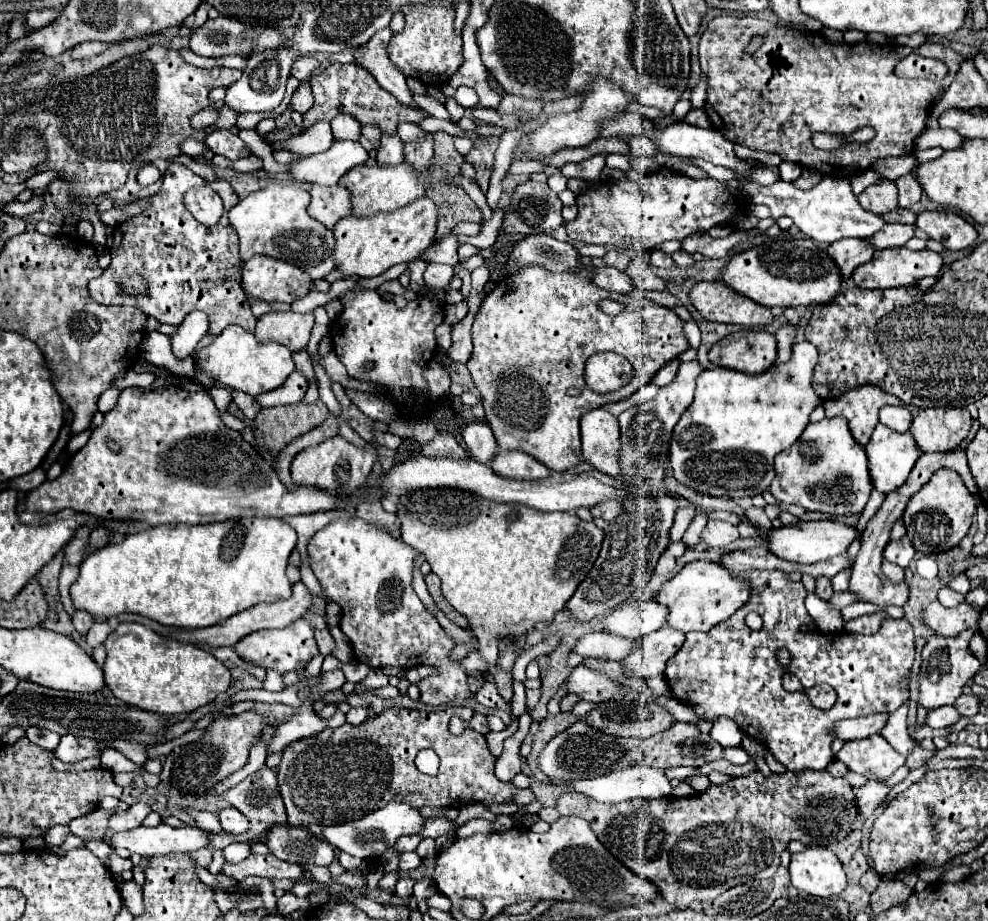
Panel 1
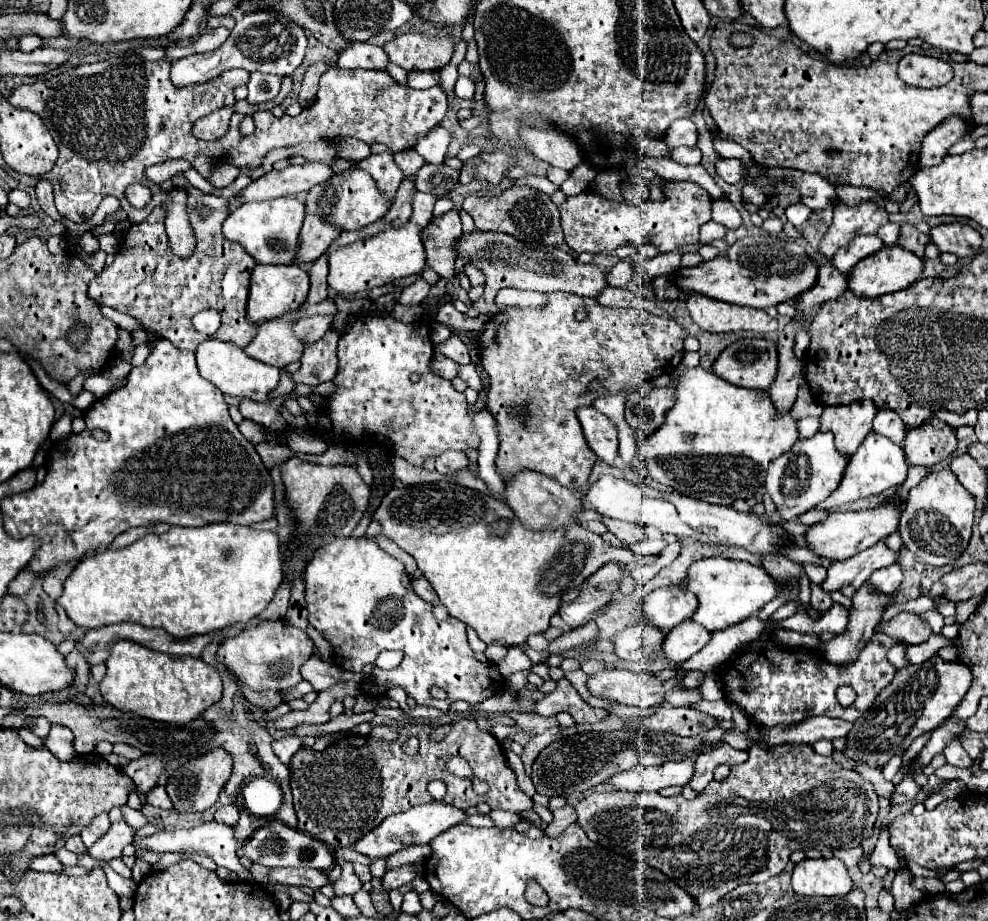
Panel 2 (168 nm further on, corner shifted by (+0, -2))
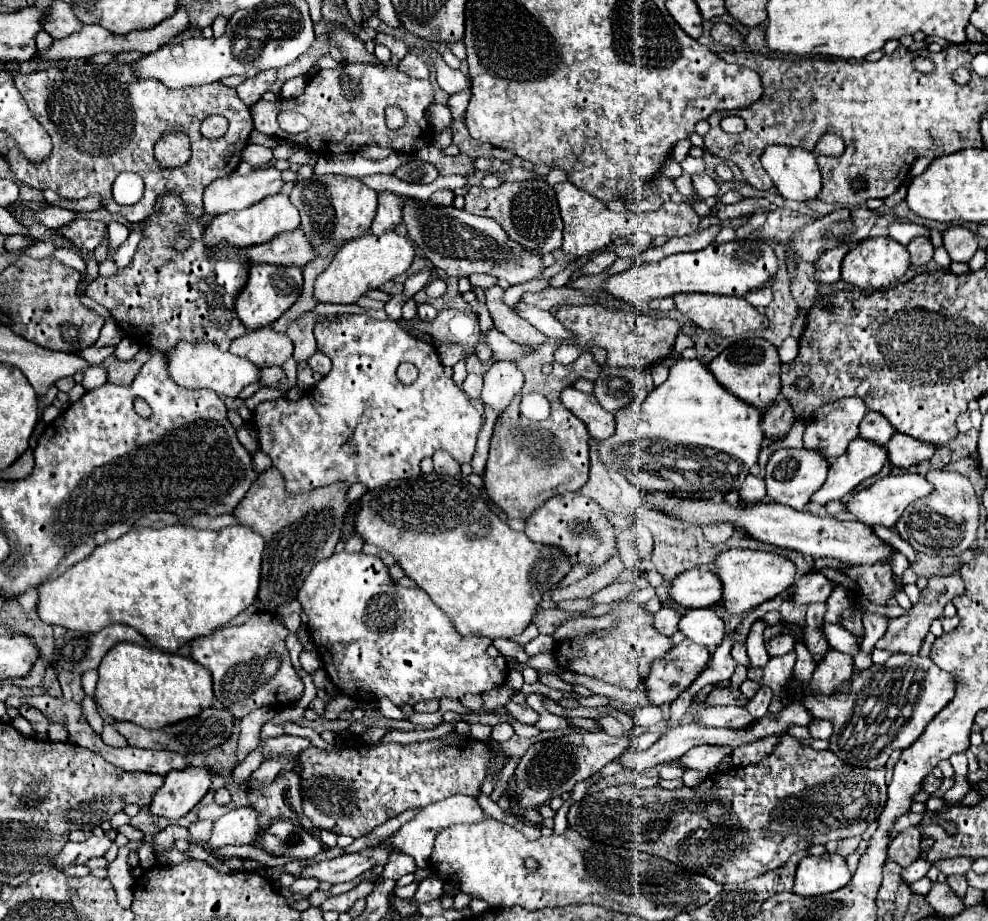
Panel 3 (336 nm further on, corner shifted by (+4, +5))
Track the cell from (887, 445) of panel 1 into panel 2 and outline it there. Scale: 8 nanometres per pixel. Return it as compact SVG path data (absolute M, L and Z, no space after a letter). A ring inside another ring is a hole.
M870 433L862 441L862 445L858 447L858 451L850 457L850 461L846 465L846 471L842 475L842 483L838 485L838 491L834 491L834 495L830 495L830 499L826 499L824 503L820 503L818 507L838 509L838 507L842 507L846 503L852 503L852 501L858 501L862 497L888 491L894 485L904 483L906 481L906 475L908 475L908 461L904 457L902 447L896 445L896 443L892 443L884 435Z

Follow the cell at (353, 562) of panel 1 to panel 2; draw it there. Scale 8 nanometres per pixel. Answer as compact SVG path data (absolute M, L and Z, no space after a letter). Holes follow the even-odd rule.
M334 539L330 545L316 551L314 559L308 563L304 571L304 585L306 585L306 603L308 603L308 621L312 627L316 627L324 639L332 645L332 657L334 663L346 671L362 673L362 667L366 663L374 663L376 657L390 649L390 651L402 651L402 663L390 671L372 667L372 681L364 681L362 689L372 695L384 695L390 687L402 687L408 697L414 697L418 705L430 705L438 707L442 711L448 711L450 703L454 701L466 701L470 705L476 705L484 699L490 699L490 695L496 695L504 689L504 677L498 671L494 663L480 663L474 657L472 647L466 639L466 625L458 619L446 619L438 621L432 613L432 605L422 601L412 589L410 579L406 575L404 565L390 557L384 549L378 547L376 541L370 539ZM440 687L448 693L446 701L432 699L430 689Z

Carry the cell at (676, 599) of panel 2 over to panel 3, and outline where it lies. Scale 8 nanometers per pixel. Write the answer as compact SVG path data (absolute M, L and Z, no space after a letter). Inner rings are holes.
M686 570L670 582L670 596L684 608L708 608L722 598L722 584L712 570Z

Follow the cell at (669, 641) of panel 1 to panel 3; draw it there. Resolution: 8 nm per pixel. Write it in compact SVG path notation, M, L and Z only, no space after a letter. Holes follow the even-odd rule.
M688 610L682 614L682 620L678 624L678 630L692 642L710 646L714 650L724 640L724 622L722 618L710 610Z

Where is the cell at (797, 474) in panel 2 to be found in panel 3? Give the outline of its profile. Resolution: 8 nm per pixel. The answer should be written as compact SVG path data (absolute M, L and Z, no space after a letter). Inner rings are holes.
M782 448L774 452L766 466L766 490L768 496L784 506L790 506L794 510L802 510L804 504L810 500L810 496L824 484L828 476L828 460L818 450L806 450L806 448Z

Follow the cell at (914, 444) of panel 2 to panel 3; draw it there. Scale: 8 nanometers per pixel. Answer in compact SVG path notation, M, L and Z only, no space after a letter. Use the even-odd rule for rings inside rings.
M896 432L890 438L890 442L886 444L886 450L888 450L892 466L908 468L908 466L920 464L924 460L930 460L936 452L936 446L926 444L922 440L914 440L910 436L902 436L900 432Z

